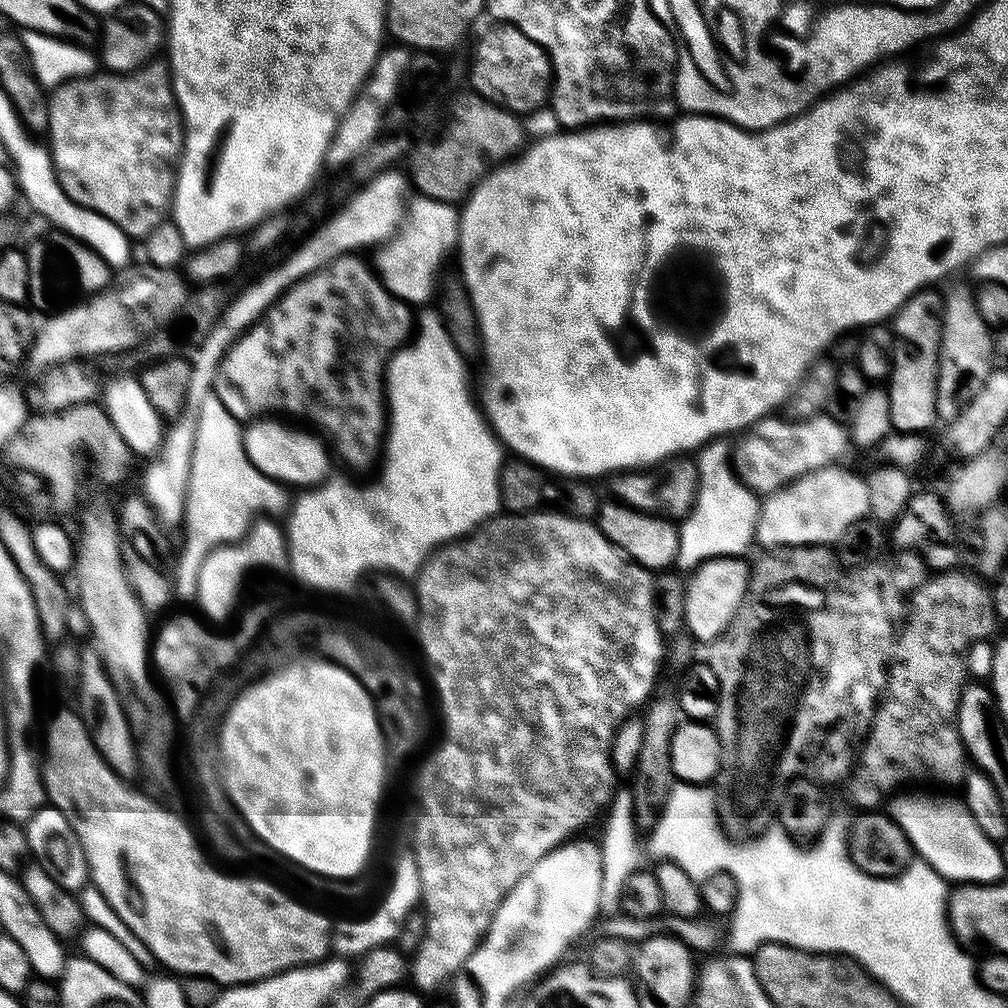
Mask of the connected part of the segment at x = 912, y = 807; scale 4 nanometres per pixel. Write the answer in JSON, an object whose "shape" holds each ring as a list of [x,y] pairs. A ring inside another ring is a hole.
{"shape":[[[932,796],[891,797],[890,815],[912,843],[915,855],[932,867],[948,882],[971,882],[991,884],[999,881],[1004,872],[1004,860],[997,845],[982,830],[968,813],[963,803],[951,804],[948,800],[935,800]]]}

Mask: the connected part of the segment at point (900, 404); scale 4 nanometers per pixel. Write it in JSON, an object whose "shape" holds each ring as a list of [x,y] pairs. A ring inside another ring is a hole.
{"shape":[[[916,294],[905,300],[890,324],[894,333],[894,347],[886,389],[889,398],[889,422],[897,433],[922,434],[938,420],[936,378],[940,324],[937,313],[936,316],[932,313],[931,298],[920,295],[924,294]]]}

